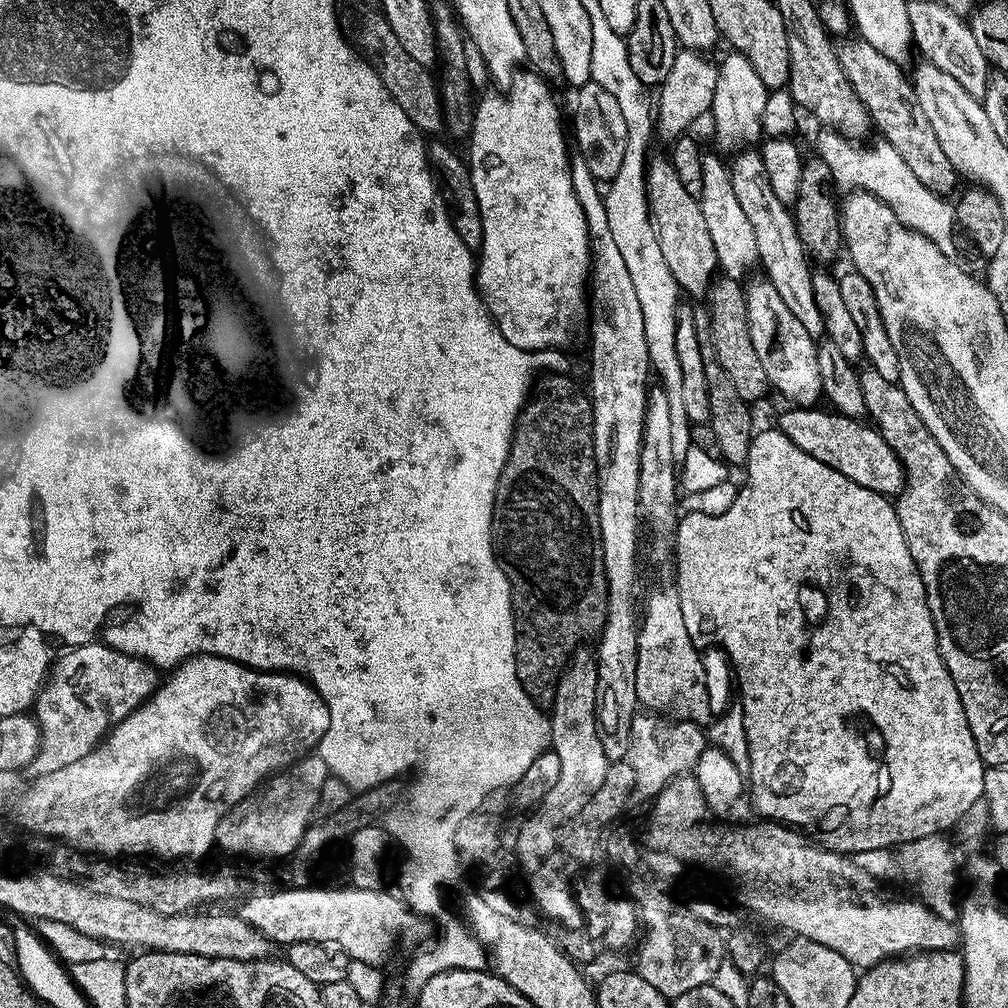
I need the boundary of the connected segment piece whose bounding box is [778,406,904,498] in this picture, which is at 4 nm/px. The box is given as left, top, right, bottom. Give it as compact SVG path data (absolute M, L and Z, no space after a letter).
M792 406L789 409L789 412L781 414L778 427L790 442L794 442L794 446L798 446L798 450L806 450L810 458L826 462L826 466L838 470L838 474L846 474L850 482L866 486L866 490L880 492L889 498L899 497L903 492L904 467L875 427L841 416L835 410L823 412L820 406Z

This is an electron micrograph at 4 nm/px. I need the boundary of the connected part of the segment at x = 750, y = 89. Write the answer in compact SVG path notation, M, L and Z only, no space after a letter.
M735 50L728 52L724 61L719 61L716 69L716 85L710 109L710 121L716 127L716 140L724 148L735 149L737 146L752 146L762 136L761 124L766 108L769 88L758 78L749 58Z

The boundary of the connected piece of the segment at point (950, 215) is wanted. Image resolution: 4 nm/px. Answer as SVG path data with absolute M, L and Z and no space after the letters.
M820 130L816 136L815 155L820 156L832 171L832 179L836 184L840 183L844 190L859 190L868 192L871 196L877 196L890 210L894 210L896 217L906 227L915 232L923 232L942 250L942 254L955 257L956 244L952 241L952 228L954 229L954 208L951 203L947 204L945 197L939 192L932 192L914 174L910 174L910 166L902 162L902 154L894 150L882 138L876 138L873 144L863 148L863 143L855 139L843 136L841 132Z

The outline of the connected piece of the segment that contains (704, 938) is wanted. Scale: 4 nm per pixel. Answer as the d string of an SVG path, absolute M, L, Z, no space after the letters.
M687 910L664 912L647 921L648 936L638 940L634 971L650 982L663 996L675 998L703 984L713 983L719 964L726 959L726 940L721 929L707 920L700 920Z

